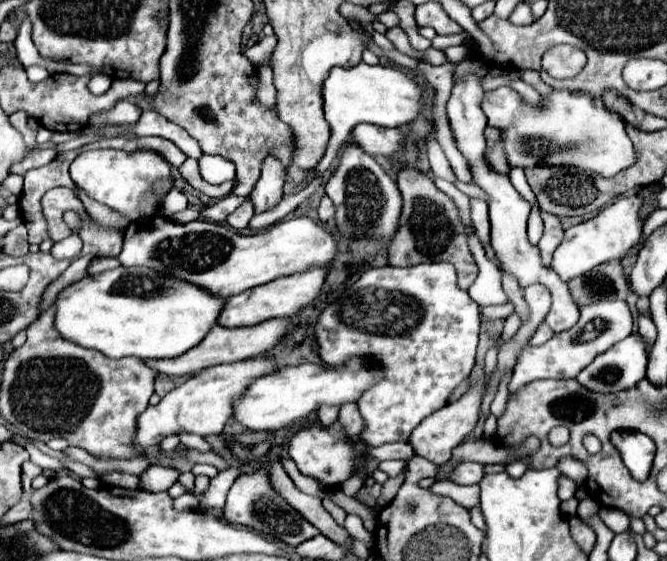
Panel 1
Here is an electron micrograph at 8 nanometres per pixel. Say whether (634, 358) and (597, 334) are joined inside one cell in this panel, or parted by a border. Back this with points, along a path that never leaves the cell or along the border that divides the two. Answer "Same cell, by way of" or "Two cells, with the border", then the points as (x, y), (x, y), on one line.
Two cells, with the border (576, 378), (578, 373), (581, 373), (582, 369), (585, 369), (598, 355), (607, 351), (612, 345), (622, 342), (633, 333)

